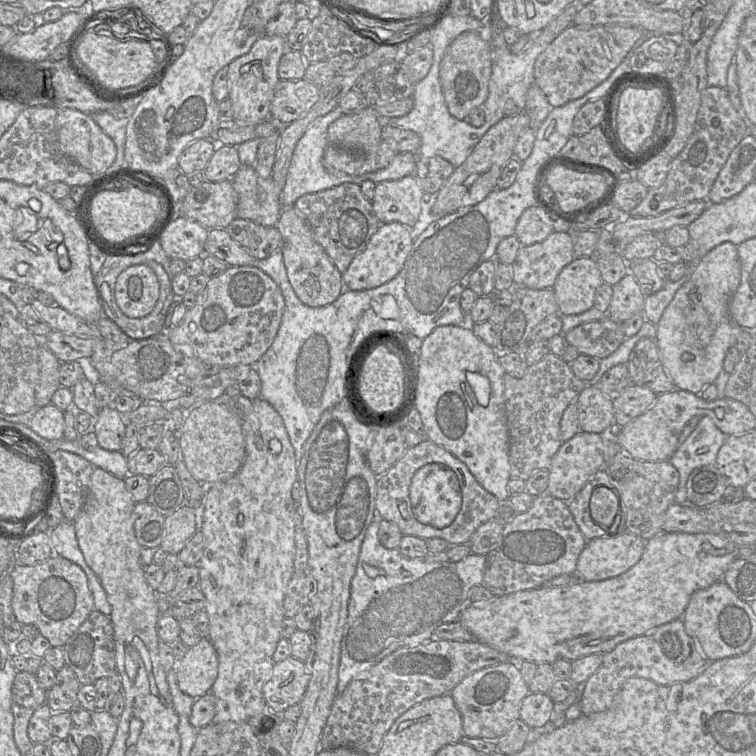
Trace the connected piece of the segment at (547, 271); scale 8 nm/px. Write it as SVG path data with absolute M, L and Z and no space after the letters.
M553 231L541 242L520 247L512 263L514 285L553 288L561 270L575 258L574 234Z

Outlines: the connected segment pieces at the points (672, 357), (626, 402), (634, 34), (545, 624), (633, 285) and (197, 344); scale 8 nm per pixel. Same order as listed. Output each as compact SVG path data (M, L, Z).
M731 242L721 243L716 247L714 247L713 249L711 249L705 256L701 258L701 260L695 266L691 278L676 292L672 301L664 310L661 319L657 323L656 343L659 349L660 364L665 368L669 377L673 381L676 389L689 391L691 393L699 395L706 386L715 383L719 373L722 370L727 350L731 346L735 346L738 335L742 329L733 322L728 312L728 306L730 300L735 291L737 290L740 281L741 281L741 264L738 256L737 246Z
M630 384L613 400L615 428L620 428L649 409L657 394L640 384Z
M617 24L598 25L590 29L571 25L537 57L534 65L535 83L552 107L581 98L608 78L645 33L641 28Z
M662 532L659 535L646 541L644 552L640 560L626 572L616 577L601 581L580 581L576 579L571 584L565 586L541 586L538 588L520 590L508 595L494 597L492 600L482 604L470 604L466 609L462 611L459 617L459 622L472 634L475 640L505 653L510 658L510 661L531 661L536 664L552 664L558 659L574 661L589 654L604 654L625 640L647 634L649 629L657 628L658 626L675 619L681 619L694 592L700 589L708 588L713 583L722 580L723 575L729 565L734 560L736 560L736 549L738 547L739 546L737 546L730 539L717 534Z
M631 272L613 286L613 295L607 316L623 323L634 314L643 312L646 296Z
M230 266L221 275L211 278L197 294L195 305L188 309L182 322L167 336L177 351L196 357L208 367L231 367L254 364L272 345L281 324L285 300L275 281L255 266Z

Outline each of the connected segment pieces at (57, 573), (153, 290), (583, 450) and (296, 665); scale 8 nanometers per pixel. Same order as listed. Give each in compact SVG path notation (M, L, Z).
M58 555L34 565L17 564L13 580L12 608L21 625L34 625L52 647L63 647L94 609L88 578L77 564Z
M138 264L119 274L114 293L116 303L125 316L143 318L156 306L160 284L155 272L147 264Z
M579 431L571 439L563 442L548 468L547 493L569 502L596 472L605 467L617 451L622 451L614 441L609 440L607 435Z
M289 656L274 664L270 679L263 686L263 696L267 707L277 714L299 704L306 692L310 675L305 663Z

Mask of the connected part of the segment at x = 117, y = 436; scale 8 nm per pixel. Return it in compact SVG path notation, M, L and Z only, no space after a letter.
M101 408L93 421L98 446L108 451L121 451L126 431L125 417L115 408Z

